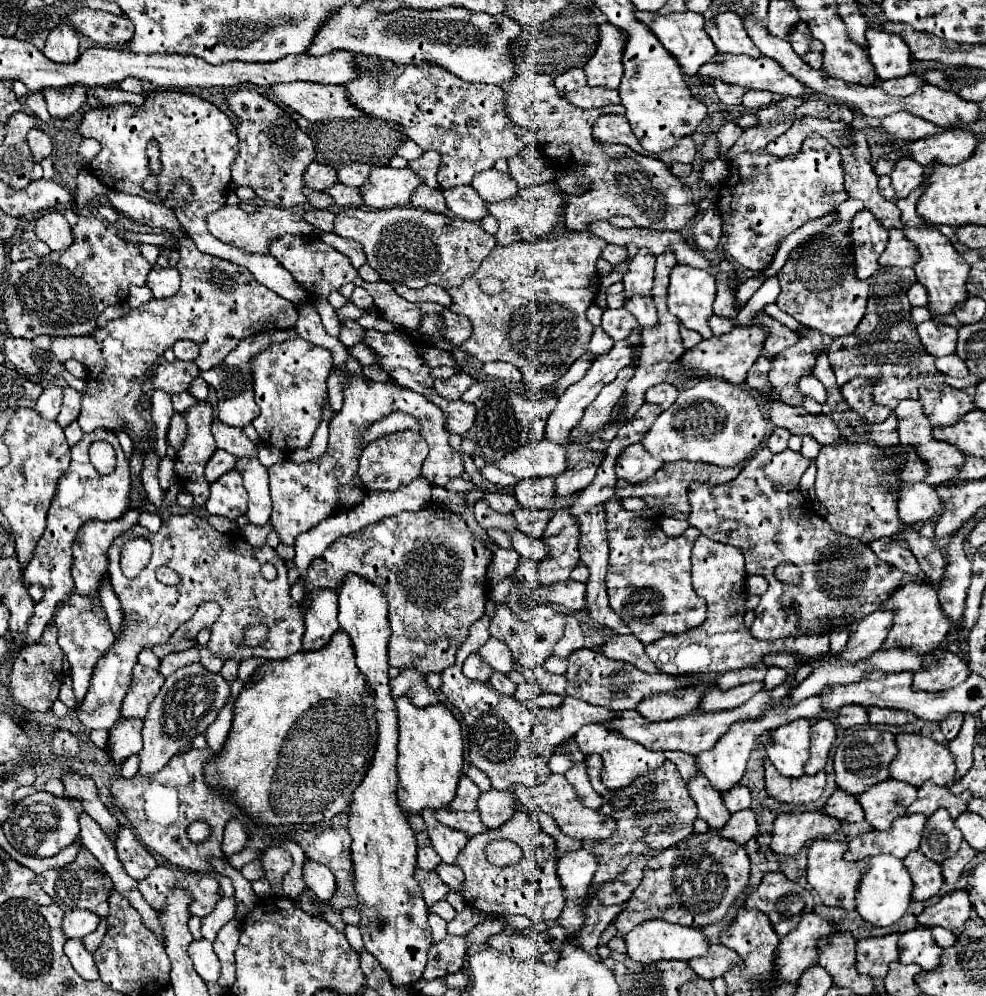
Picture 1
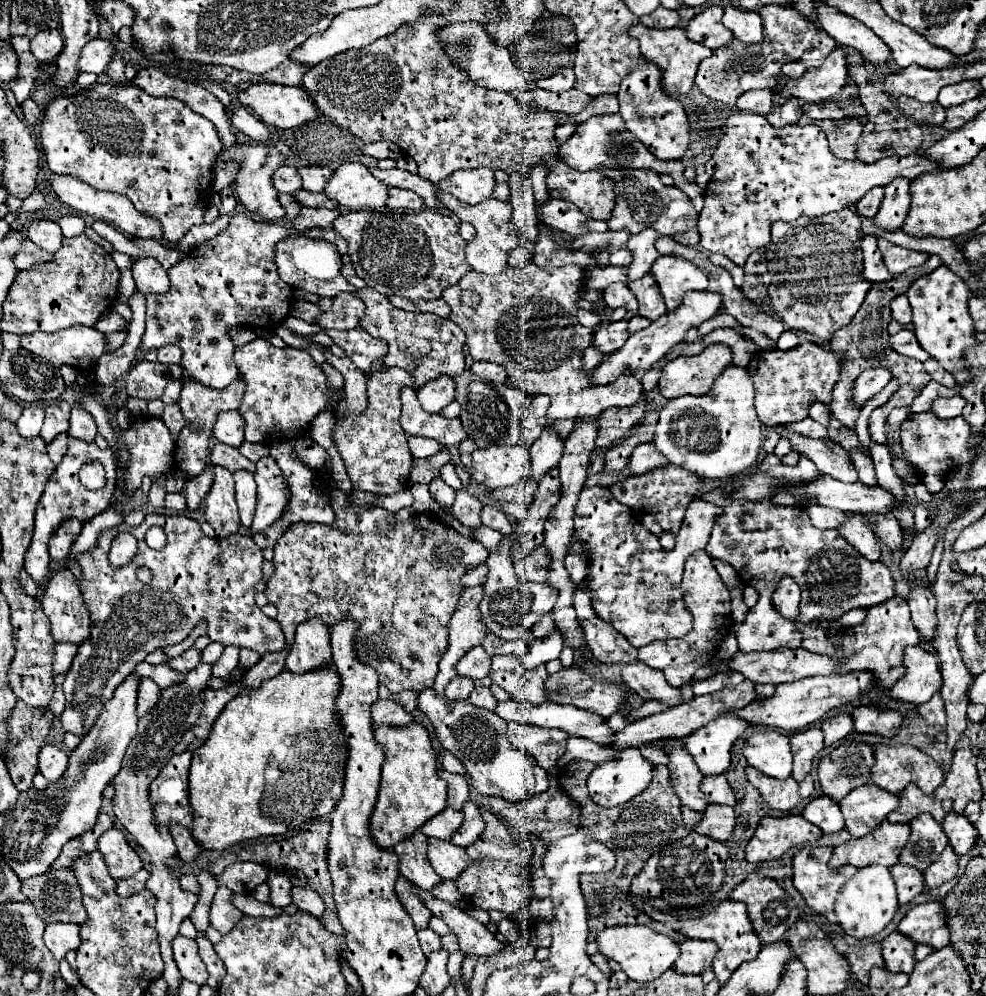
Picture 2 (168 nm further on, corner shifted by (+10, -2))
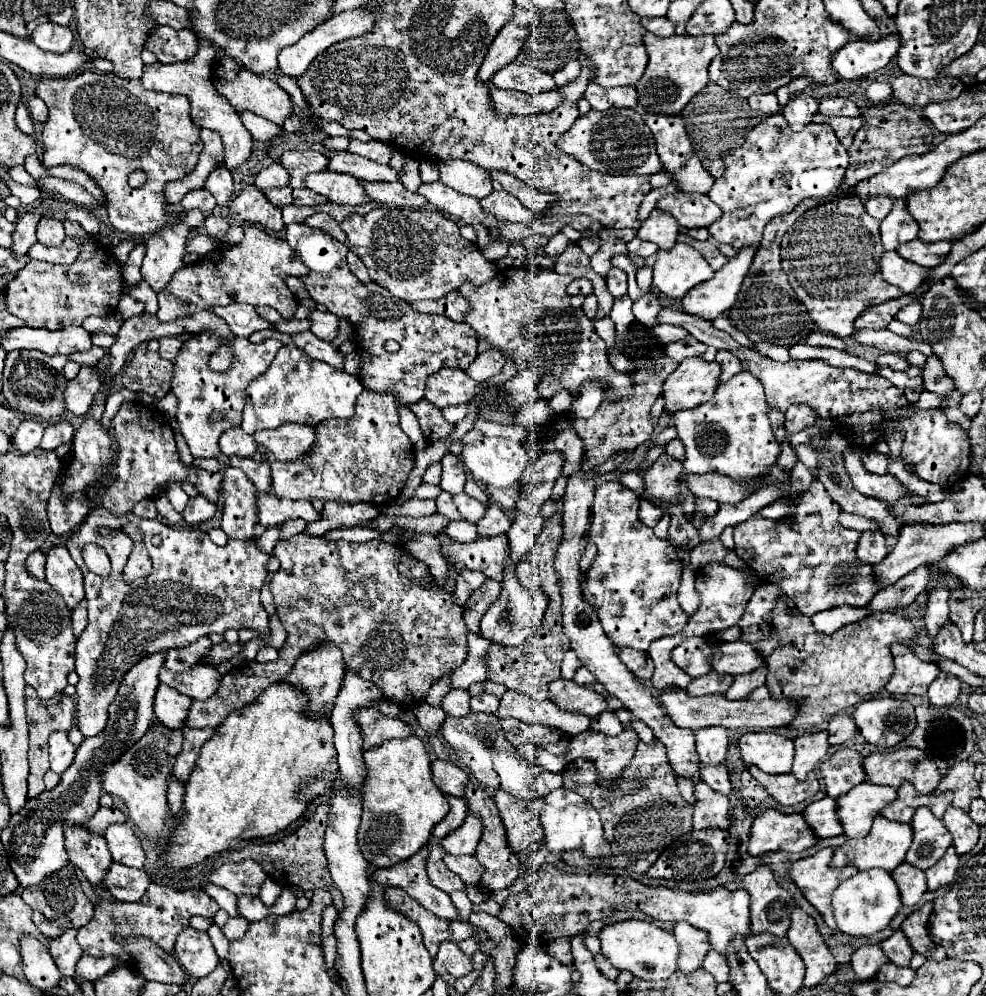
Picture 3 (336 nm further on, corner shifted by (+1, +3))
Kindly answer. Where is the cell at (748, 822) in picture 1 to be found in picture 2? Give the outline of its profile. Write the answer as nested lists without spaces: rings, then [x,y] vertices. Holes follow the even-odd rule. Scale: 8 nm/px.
[[[707,805],[703,819],[695,825],[697,833],[707,835],[715,841],[727,841],[735,831],[735,813],[733,807],[727,805]]]

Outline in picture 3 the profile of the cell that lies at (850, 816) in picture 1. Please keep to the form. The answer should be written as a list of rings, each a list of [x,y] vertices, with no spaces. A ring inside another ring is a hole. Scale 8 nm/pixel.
[[[822,798],[804,810],[804,820],[816,838],[832,838],[842,834],[842,824],[836,818],[836,800]]]

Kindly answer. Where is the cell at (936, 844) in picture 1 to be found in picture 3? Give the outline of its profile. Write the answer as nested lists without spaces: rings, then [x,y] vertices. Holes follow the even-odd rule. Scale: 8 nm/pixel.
[[[916,808],[910,826],[914,830],[914,840],[906,852],[906,862],[920,870],[928,870],[952,844],[952,836],[942,820],[938,820],[928,808]]]

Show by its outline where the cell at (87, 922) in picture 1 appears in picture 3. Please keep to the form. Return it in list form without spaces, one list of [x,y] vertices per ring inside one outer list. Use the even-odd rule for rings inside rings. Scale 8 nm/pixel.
[[[66,930],[60,938],[56,938],[48,944],[48,950],[50,950],[50,956],[54,958],[60,974],[74,976],[76,962],[82,956],[82,948],[76,942],[76,930]]]

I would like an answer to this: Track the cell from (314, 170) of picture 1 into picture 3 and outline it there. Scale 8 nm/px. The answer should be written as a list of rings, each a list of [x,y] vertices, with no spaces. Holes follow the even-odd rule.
[[[270,164],[268,168],[260,170],[260,172],[254,176],[254,180],[252,180],[252,184],[254,184],[256,188],[260,188],[260,190],[286,186],[286,182],[288,182],[288,172],[286,172],[280,164]]]

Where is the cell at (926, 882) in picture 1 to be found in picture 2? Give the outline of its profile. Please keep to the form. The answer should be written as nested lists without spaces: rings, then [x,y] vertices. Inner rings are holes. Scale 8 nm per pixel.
[[[897,863],[891,867],[891,875],[893,881],[897,885],[897,893],[899,893],[899,905],[909,903],[913,897],[917,897],[919,893],[925,891],[925,883],[923,883],[923,873],[917,871],[911,865],[903,865]]]

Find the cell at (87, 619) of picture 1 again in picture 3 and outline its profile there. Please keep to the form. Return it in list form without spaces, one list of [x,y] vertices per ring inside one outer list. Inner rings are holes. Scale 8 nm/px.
[[[54,546],[46,554],[46,580],[60,592],[72,610],[84,598],[84,578],[64,546]]]

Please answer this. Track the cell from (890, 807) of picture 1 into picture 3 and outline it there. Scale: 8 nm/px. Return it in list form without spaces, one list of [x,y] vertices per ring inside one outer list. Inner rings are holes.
[[[862,782],[836,800],[838,820],[848,838],[864,838],[872,828],[874,816],[896,798],[896,790]]]

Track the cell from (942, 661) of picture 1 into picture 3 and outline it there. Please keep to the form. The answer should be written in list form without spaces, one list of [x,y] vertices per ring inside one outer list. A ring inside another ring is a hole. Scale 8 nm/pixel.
[[[892,644],[890,648],[894,658],[894,674],[886,684],[890,694],[916,694],[924,696],[928,686],[940,674],[938,666],[932,662],[918,660],[904,644]]]

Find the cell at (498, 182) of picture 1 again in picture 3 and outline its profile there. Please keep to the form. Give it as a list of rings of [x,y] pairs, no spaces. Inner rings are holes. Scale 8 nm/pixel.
[[[442,160],[438,162],[440,182],[454,188],[460,194],[468,194],[474,198],[484,198],[492,192],[492,178],[488,170],[462,162],[462,160]]]

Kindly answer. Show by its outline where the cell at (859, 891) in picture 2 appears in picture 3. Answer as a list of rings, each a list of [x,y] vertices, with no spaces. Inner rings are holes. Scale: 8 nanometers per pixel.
[[[880,868],[858,872],[856,876],[844,880],[832,898],[832,912],[838,924],[838,930],[850,936],[872,936],[888,926],[894,914],[900,910],[900,894],[892,876]]]

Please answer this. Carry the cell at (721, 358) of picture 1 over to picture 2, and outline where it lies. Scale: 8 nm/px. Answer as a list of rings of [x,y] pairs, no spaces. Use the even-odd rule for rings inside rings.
[[[711,343],[695,357],[677,357],[667,361],[661,371],[659,389],[667,399],[681,395],[705,395],[727,365],[731,365],[731,349],[725,343]]]

